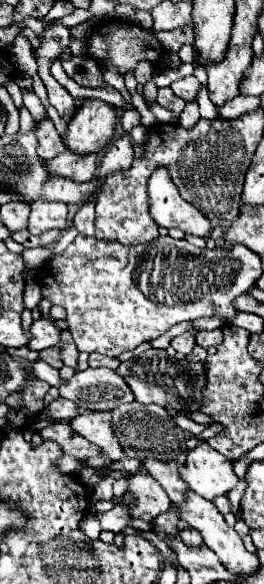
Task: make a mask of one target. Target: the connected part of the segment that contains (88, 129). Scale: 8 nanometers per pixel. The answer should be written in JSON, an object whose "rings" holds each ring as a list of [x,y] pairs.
{"rings":[[[87,99],[87,103],[79,111],[75,111],[71,121],[67,123],[67,131],[61,135],[61,139],[73,153],[99,153],[113,139],[115,123],[115,107],[99,99]]]}

